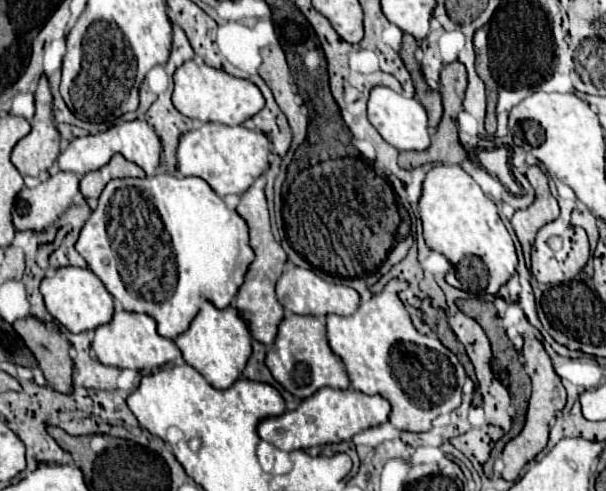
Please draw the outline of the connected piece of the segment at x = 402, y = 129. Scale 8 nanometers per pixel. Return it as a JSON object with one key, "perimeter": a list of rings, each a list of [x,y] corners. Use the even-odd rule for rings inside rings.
{"perimeter":[[[376,86],[370,92],[368,120],[380,132],[380,136],[396,150],[426,150],[430,146],[426,110],[422,108],[422,104],[416,98],[404,98],[402,94],[394,92],[386,86]]]}

